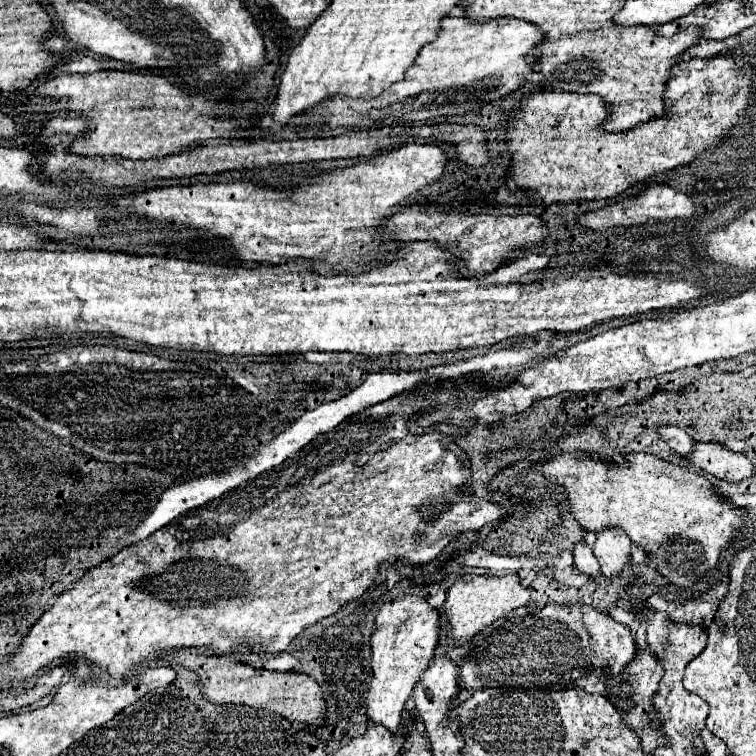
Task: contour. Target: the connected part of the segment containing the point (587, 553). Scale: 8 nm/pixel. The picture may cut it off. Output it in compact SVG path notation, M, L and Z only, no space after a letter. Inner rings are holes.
M581 541L575 549L573 549L573 557L575 557L575 567L581 571L581 573L587 573L589 577L597 577L599 575L599 563L597 559L593 557L593 549L589 543Z

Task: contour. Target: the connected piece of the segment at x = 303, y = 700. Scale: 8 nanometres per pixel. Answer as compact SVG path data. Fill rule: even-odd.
M169 653L163 655L163 659L183 665L189 671L197 675L197 681L203 685L203 695L207 701L215 705L225 705L225 703L237 703L237 705L247 705L255 709L267 709L271 713L277 713L285 717L287 721L297 721L297 723L309 723L309 725L321 725L323 711L325 711L325 697L321 693L321 687L317 681L309 675L303 673L279 673L279 671L267 671L267 669L255 669L243 663L229 661L227 657L203 657L203 655L185 655L183 653Z

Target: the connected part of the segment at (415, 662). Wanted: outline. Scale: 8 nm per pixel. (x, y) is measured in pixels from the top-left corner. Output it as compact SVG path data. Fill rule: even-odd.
M399 595L377 611L375 629L371 635L373 681L367 697L367 715L373 723L381 723L389 731L397 731L405 701L411 697L419 675L429 667L433 659L439 631L439 611L433 609L421 595Z

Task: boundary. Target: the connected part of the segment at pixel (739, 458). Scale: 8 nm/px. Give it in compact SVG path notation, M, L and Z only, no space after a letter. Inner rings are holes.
M697 441L693 443L693 449L685 459L691 461L691 465L723 481L741 481L745 477L751 477L753 473L753 463L745 455L727 451L719 443Z

